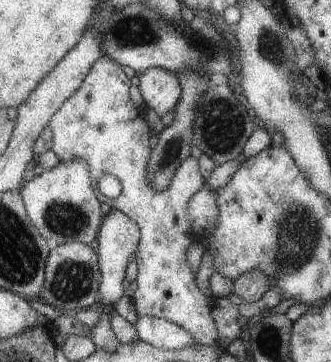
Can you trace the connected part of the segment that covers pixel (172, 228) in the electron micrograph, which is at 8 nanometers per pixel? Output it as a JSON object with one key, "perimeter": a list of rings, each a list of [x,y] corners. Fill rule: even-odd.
{"perimeter":[[[107,56],[98,57],[91,64],[89,71],[85,74],[85,77],[77,86],[77,89],[75,89],[75,91],[73,91],[73,93],[71,93],[71,95],[67,97],[67,99],[61,104],[61,107],[59,107],[59,109],[57,109],[57,111],[49,118],[47,126],[49,126],[49,129],[51,129],[52,133],[52,146],[50,147],[50,150],[55,153],[59,160],[71,161],[75,158],[77,158],[78,160],[85,160],[86,164],[88,165],[90,184],[93,188],[96,200],[99,203],[106,203],[111,208],[121,210],[129,219],[131,219],[131,221],[134,221],[139,226],[140,238],[138,239],[138,243],[140,246],[135,251],[135,254],[138,256],[138,259],[136,260],[137,274],[136,278],[134,279],[133,285],[134,294],[131,297],[131,302],[134,305],[136,315],[166,319],[167,321],[178,325],[179,327],[181,327],[181,329],[184,329],[184,331],[187,332],[193,338],[193,341],[197,344],[211,346],[214,345],[217,341],[217,330],[215,327],[215,321],[213,320],[213,318],[211,318],[211,314],[209,314],[212,308],[211,303],[213,303],[215,299],[211,297],[210,300],[208,300],[208,297],[205,297],[205,295],[201,293],[201,289],[199,289],[199,287],[197,287],[197,285],[195,284],[195,274],[193,273],[193,271],[191,271],[191,268],[189,268],[189,265],[187,264],[187,260],[185,258],[185,252],[187,251],[187,247],[189,247],[189,244],[198,239],[194,237],[192,233],[191,224],[189,223],[189,218],[187,215],[187,201],[189,201],[190,197],[193,197],[194,193],[197,193],[197,191],[201,189],[201,185],[203,185],[204,183],[201,175],[199,174],[199,169],[197,168],[197,159],[194,159],[190,155],[189,157],[185,158],[177,166],[177,169],[174,171],[174,174],[171,176],[171,179],[167,184],[167,187],[164,187],[162,190],[154,190],[150,186],[150,183],[148,182],[146,176],[146,163],[149,157],[149,152],[151,151],[147,140],[152,136],[152,131],[150,130],[148,123],[138,116],[139,111],[137,110],[137,108],[135,108],[135,105],[133,105],[131,99],[127,94],[128,87],[131,85],[131,83],[134,83],[135,80],[127,78],[127,75],[125,75],[121,67],[122,66],[117,65],[114,61],[111,61]],[[106,173],[108,173],[109,175],[113,175],[113,177],[115,177],[115,179],[117,179],[117,181],[119,181],[121,185],[121,192],[119,193],[119,195],[117,195],[117,197],[112,199],[103,196],[103,194],[101,194],[101,192],[99,192],[99,190],[97,189],[97,180]]]}

